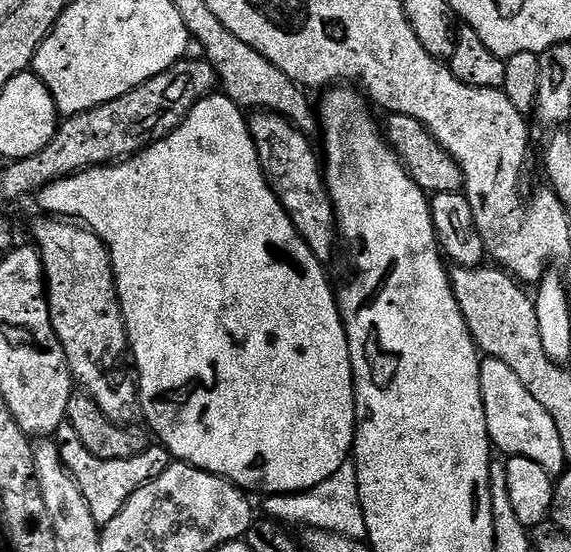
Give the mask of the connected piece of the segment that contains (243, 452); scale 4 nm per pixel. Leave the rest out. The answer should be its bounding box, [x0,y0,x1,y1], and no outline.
[37,92,355,496]

